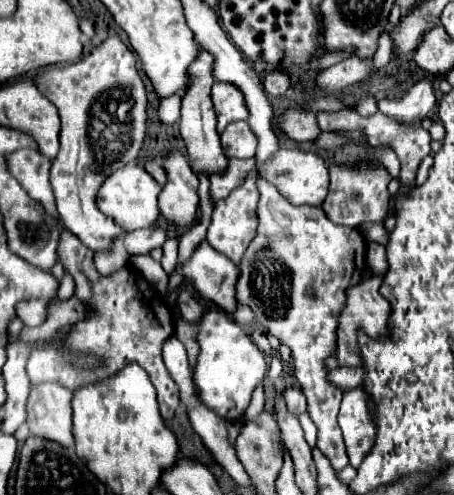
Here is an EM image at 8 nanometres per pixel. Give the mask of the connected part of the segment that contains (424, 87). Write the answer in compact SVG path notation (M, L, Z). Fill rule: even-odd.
M424 78L416 82L410 88L410 92L400 100L386 100L386 98L378 100L378 110L406 124L420 126L420 122L434 108L434 104L436 104L436 98L434 98L432 82Z

